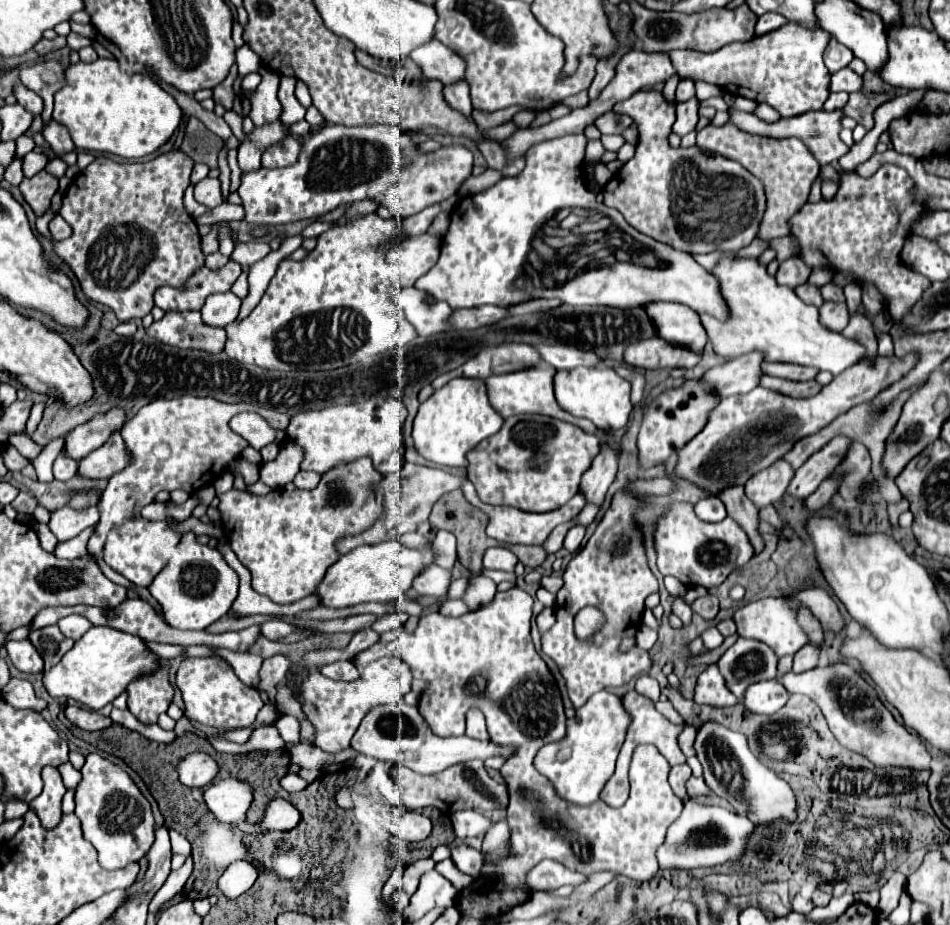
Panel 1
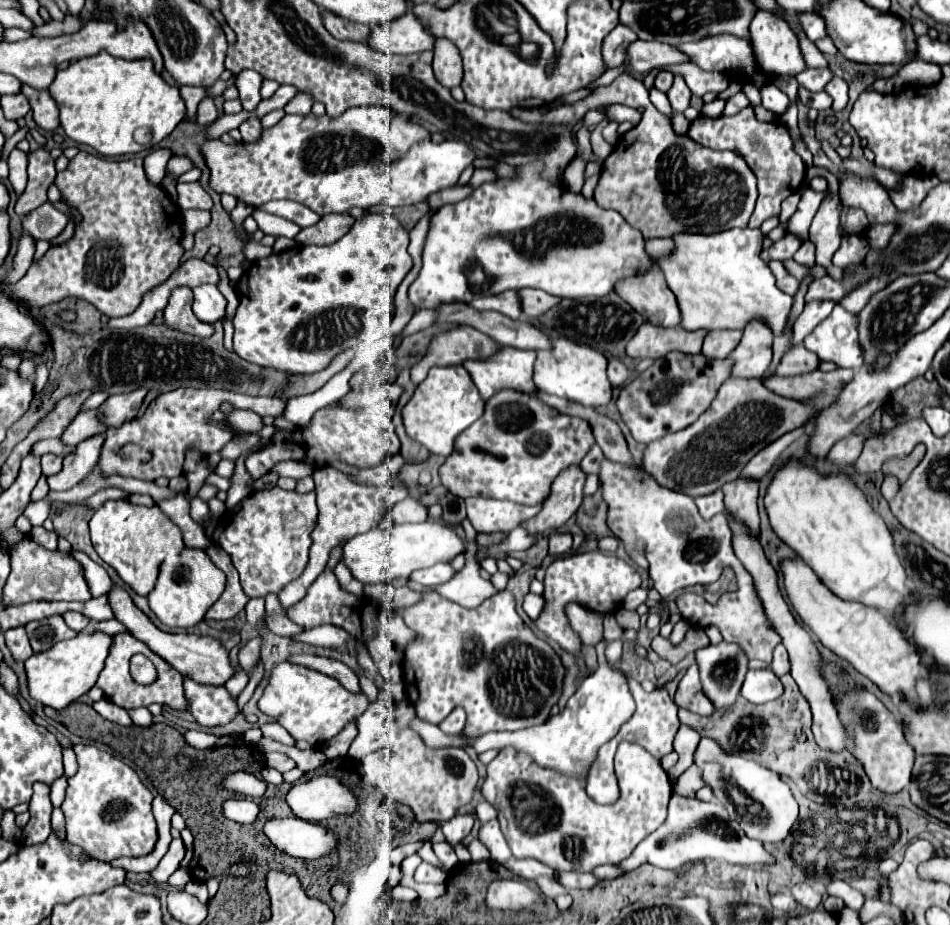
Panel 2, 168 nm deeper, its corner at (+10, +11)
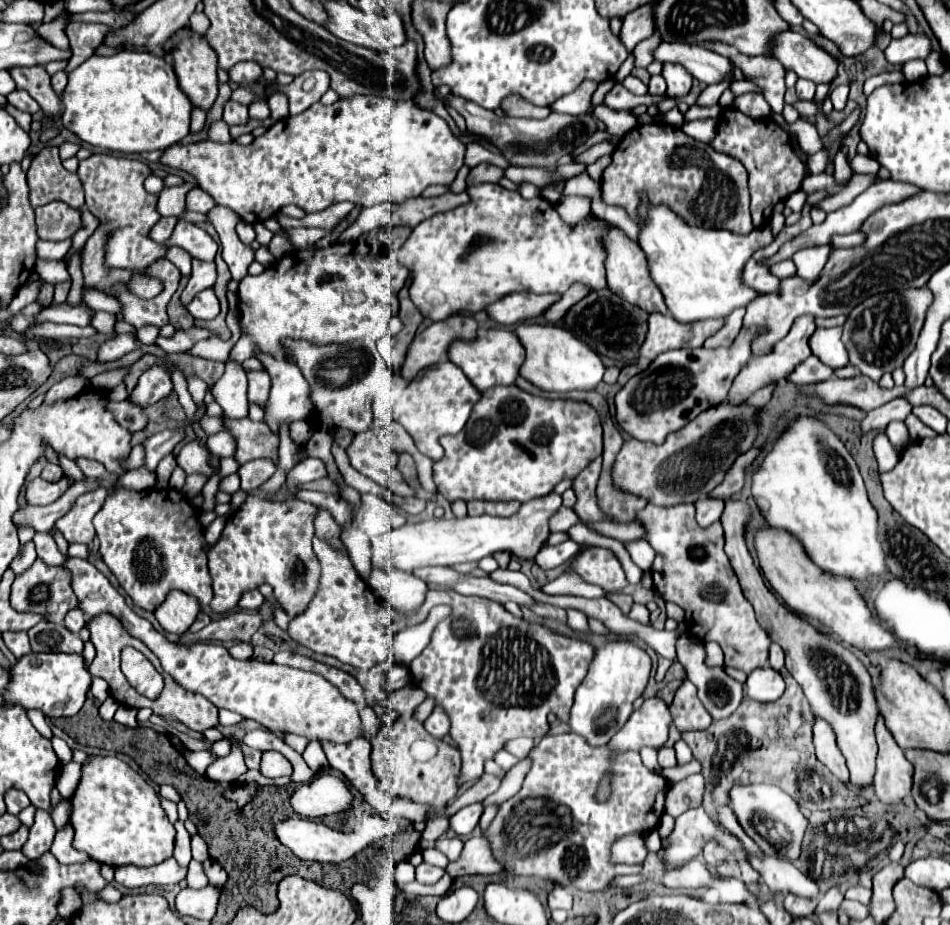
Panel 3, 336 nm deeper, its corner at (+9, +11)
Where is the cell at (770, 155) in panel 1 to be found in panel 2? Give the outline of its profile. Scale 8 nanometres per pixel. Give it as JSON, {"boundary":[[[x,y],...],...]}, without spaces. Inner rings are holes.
{"boundary":[[[750,107],[742,109],[734,117],[710,119],[710,117],[700,115],[692,121],[686,135],[708,149],[728,149],[728,151],[738,153],[740,157],[744,157],[748,167],[756,173],[760,195],[758,195],[756,209],[748,223],[748,227],[752,227],[752,229],[760,227],[766,219],[780,215],[780,203],[802,187],[802,181],[806,175],[806,165],[804,165],[802,157],[794,151],[786,125],[780,121],[774,121],[774,123],[756,121],[754,111]]]}

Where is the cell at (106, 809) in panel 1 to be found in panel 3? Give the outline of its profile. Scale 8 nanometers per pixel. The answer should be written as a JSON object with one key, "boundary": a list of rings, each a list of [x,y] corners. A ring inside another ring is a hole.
{"boundary":[[[95,755],[91,757],[91,763],[83,767],[81,783],[73,795],[73,829],[75,829],[73,845],[79,851],[85,851],[91,859],[111,865],[111,867],[119,867],[119,865],[149,867],[149,865],[157,865],[173,857],[175,827],[169,823],[165,811],[161,809],[157,793],[127,763],[111,755],[107,757]]]}

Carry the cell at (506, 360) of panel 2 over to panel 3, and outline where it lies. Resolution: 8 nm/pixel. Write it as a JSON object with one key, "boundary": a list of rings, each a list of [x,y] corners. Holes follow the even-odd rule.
{"boundary":[[[487,329],[487,333],[481,333],[473,341],[457,339],[449,345],[447,351],[449,361],[453,361],[457,367],[463,369],[467,379],[479,389],[485,391],[493,385],[511,385],[515,383],[515,377],[519,373],[519,367],[525,359],[525,349],[521,347],[517,335],[513,335],[507,329]]]}

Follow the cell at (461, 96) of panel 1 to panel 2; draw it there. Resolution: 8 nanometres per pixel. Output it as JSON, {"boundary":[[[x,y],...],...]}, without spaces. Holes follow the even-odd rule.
{"boundary":[[[436,39],[436,51],[434,51],[434,75],[440,85],[452,89],[462,83],[462,59],[460,53],[452,43],[446,39]]]}

